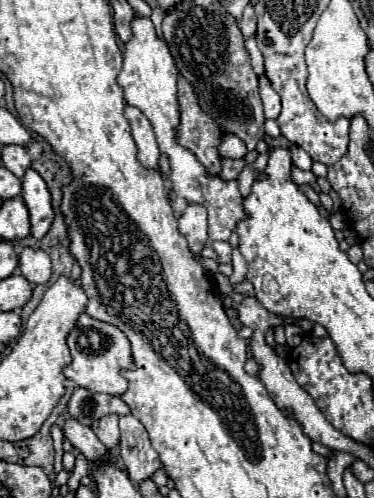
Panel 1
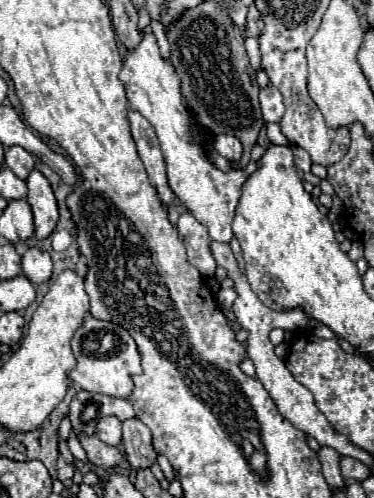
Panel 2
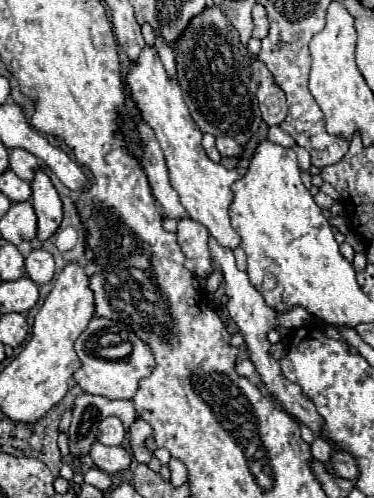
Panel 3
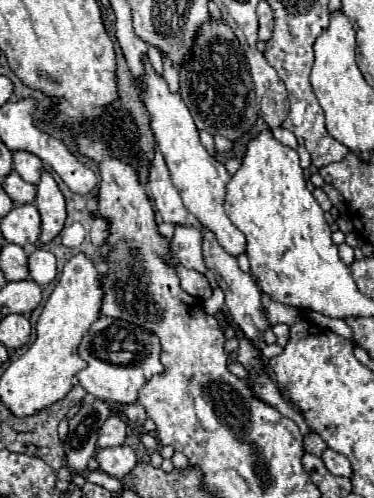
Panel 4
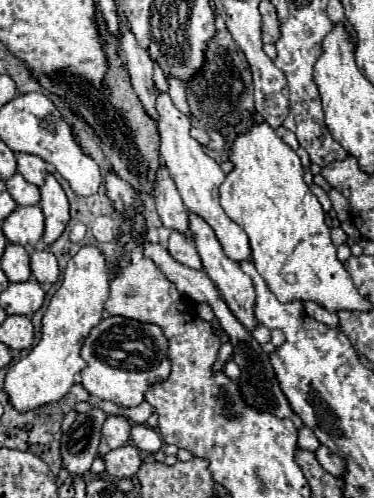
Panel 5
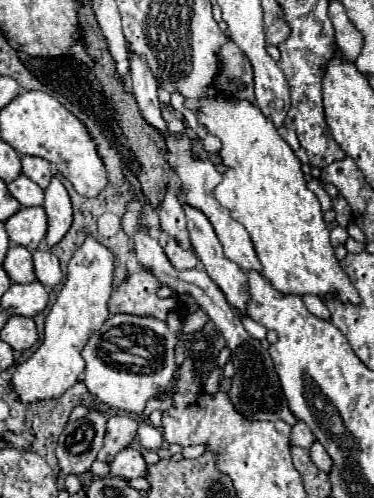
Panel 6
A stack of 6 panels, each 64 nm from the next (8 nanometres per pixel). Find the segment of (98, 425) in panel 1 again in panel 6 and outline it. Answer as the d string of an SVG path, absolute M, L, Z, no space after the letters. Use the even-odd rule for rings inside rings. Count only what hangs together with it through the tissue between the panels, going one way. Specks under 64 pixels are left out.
M110 416L106 426L104 446L98 452L98 460L110 462L116 452L124 450L134 440L136 428L138 428L138 420L134 420L132 416Z

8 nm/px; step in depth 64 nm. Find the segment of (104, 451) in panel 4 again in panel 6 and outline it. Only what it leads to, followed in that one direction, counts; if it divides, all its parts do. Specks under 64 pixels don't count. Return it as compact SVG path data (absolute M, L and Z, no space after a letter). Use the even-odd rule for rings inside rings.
M128 446L128 448L120 450L114 456L114 460L110 462L110 474L126 478L126 480L144 476L144 468L146 468L146 462L134 446Z

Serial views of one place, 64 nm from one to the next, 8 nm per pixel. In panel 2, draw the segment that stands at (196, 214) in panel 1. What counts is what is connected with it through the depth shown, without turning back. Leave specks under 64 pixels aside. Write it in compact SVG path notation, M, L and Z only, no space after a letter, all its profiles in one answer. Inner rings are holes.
M186 212L178 220L180 238L188 250L188 262L200 270L204 278L212 278L216 272L216 260L210 252L210 236L202 222L194 218L192 212Z

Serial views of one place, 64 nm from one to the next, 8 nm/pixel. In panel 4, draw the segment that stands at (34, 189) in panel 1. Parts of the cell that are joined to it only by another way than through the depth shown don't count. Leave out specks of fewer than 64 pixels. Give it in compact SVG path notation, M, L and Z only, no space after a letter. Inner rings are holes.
M44 170L40 176L40 182L36 184L36 200L34 200L40 218L42 218L42 232L40 242L50 242L64 226L66 220L66 206L64 196L58 190L54 178Z

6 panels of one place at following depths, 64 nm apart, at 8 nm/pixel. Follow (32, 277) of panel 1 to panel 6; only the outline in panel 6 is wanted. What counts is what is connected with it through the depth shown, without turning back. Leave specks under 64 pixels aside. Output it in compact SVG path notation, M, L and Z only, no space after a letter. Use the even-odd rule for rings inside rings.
M42 250L34 252L34 272L36 272L36 278L44 286L56 286L62 280L58 258L48 250L46 252L42 252Z

